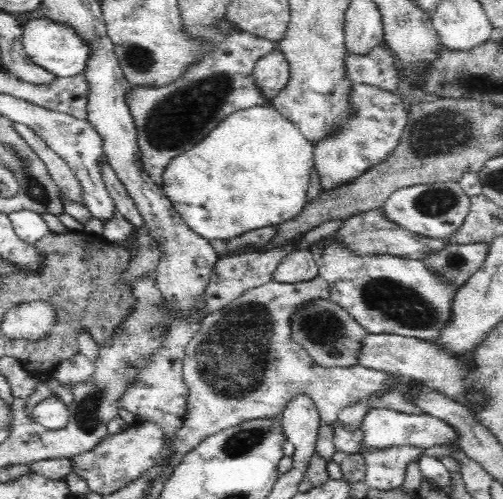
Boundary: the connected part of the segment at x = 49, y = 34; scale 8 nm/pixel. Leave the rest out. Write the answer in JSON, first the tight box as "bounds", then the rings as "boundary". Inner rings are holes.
{"bounds":[22,18,89,78],"boundary":[[[47,18],[30,19],[23,26],[22,42],[27,59],[57,77],[68,78],[84,72],[89,48],[71,28],[63,27]]]}

